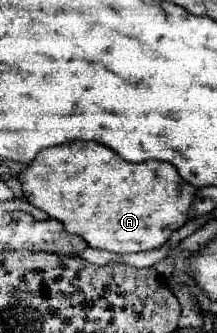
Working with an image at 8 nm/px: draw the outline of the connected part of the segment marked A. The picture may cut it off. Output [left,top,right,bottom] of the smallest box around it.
[18,141,196,255]

